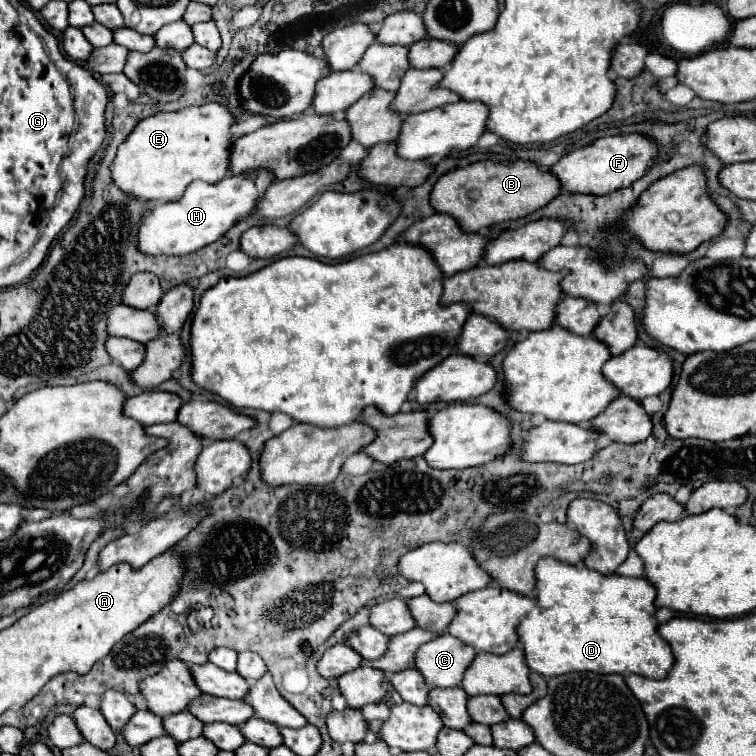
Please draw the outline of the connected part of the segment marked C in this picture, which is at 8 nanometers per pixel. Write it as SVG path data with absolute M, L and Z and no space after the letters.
M446 634L418 648L416 668L424 674L428 684L436 688L454 688L460 686L460 680L474 658L476 650L472 646Z

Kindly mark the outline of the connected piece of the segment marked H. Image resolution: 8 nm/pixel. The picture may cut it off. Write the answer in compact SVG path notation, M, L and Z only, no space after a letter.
M256 170L242 176L226 176L216 184L196 180L180 200L164 204L160 202L142 216L136 232L138 250L150 256L186 256L204 248L206 244L212 244L226 234L238 216L248 216L254 210L256 200L266 192L270 180L272 178L266 170Z

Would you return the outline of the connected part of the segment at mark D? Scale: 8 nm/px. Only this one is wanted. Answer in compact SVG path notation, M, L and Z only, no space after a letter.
M550 556L540 558L538 566L536 566L536 588L538 588L538 596L536 596L536 608L518 624L518 638L524 646L524 654L526 654L526 662L528 666L542 674L544 678L552 678L552 676L560 676L560 674L568 674L568 672L596 672L596 674L640 674L652 680L662 680L664 676L668 676L668 668L672 668L674 664L674 656L672 656L672 648L668 648L668 642L658 634L658 620L656 620L656 588L652 588L652 584L648 584L646 578L628 578L628 576L620 576L620 574L600 574L600 572L592 572L590 568L578 566L578 564L560 564L560 560L552 560Z

